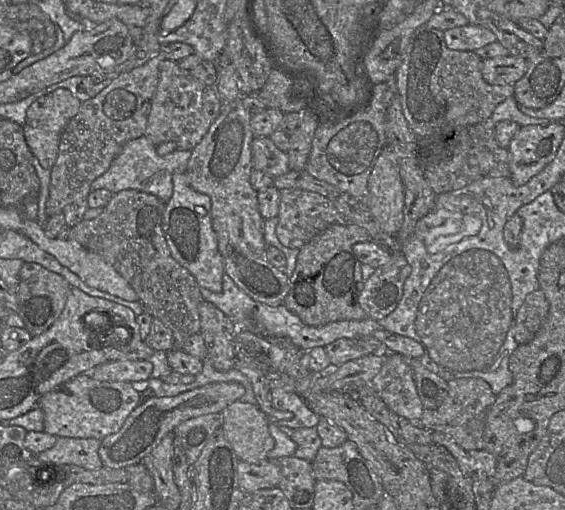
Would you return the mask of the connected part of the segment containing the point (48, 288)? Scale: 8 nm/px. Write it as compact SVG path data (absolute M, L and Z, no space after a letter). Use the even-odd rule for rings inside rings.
M25 262L20 270L20 282L17 289L17 313L25 328L34 336L47 331L64 310L71 285L61 275L34 262Z

